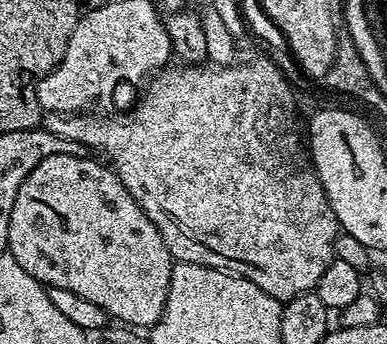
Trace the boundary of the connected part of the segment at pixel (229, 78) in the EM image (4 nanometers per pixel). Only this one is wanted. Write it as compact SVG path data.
M271 59L271 61L256 61L253 65L233 63L223 67L176 63L157 72L147 85L148 90L145 91L144 98L137 103L132 117L88 117L92 115L79 117L75 113L44 113L42 127L51 134L62 135L62 139L80 141L90 151L104 149L105 155L108 156L107 164L124 184L126 191L130 191L132 198L144 208L146 215L156 224L166 247L172 252L176 261L198 263L211 269L223 269L226 273L245 277L250 279L250 283L262 287L262 291L266 291L271 297L277 297L281 303L286 303L290 298L303 293L313 292L318 279L322 279L322 271L326 271L326 267L330 267L330 263L337 256L336 233L339 234L341 228L336 222L334 211L326 199L326 191L318 179L316 170L312 168L309 154L302 142L302 125L301 122L300 125L296 122L297 94L280 72L277 62Z

